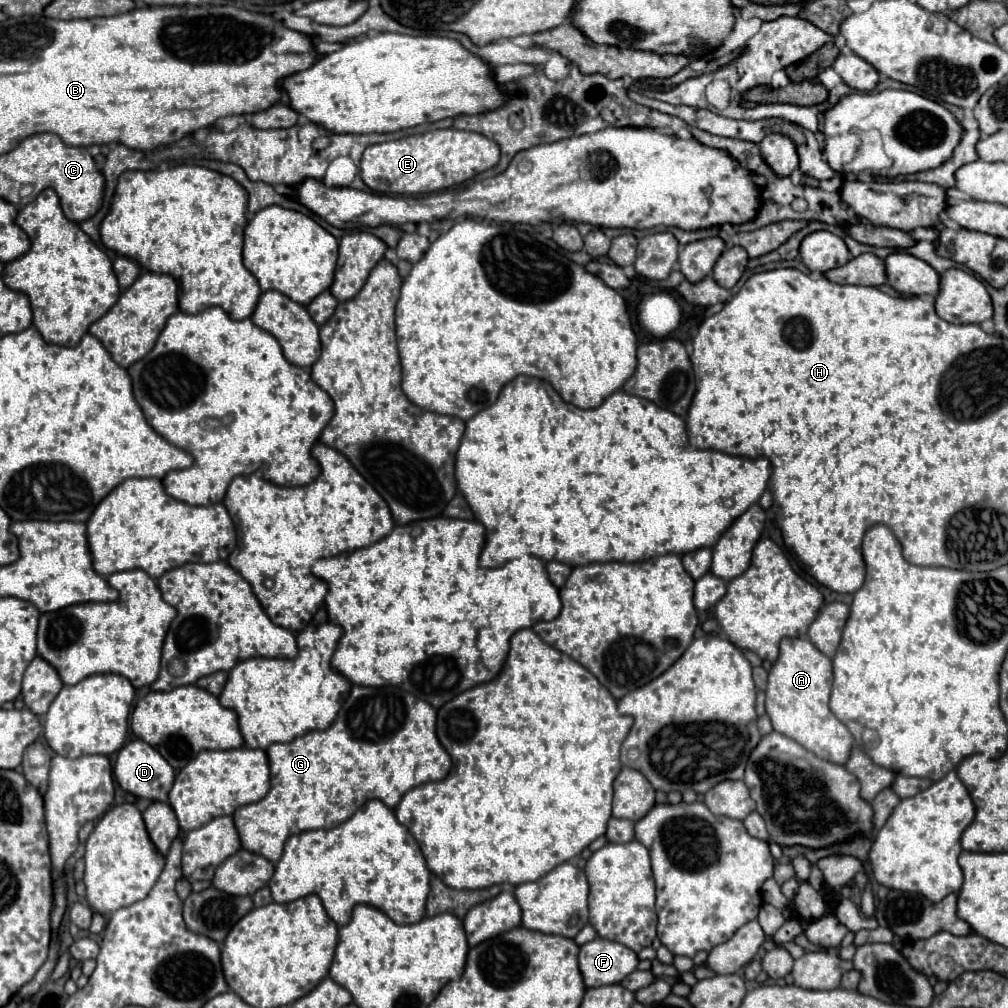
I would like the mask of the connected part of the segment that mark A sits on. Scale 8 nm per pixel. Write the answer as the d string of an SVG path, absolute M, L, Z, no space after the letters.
M790 637L782 639L780 657L776 659L776 663L768 673L768 687L766 687L766 713L772 719L774 731L798 741L802 747L806 747L820 759L844 765L850 759L854 737L848 731L848 727L832 715L828 707L830 689L832 689L832 661L824 653L820 653L808 639L790 639Z

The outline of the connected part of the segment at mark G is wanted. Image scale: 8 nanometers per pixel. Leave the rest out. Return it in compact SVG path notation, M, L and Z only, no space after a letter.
M354 685L336 721L328 729L310 731L290 743L274 743L266 753L270 759L272 787L258 803L242 805L234 813L234 823L240 833L242 847L272 863L280 859L288 837L308 829L332 829L344 823L370 799L380 799L394 809L406 791L428 781L444 779L452 765L450 755L436 741L436 709L400 687Z

